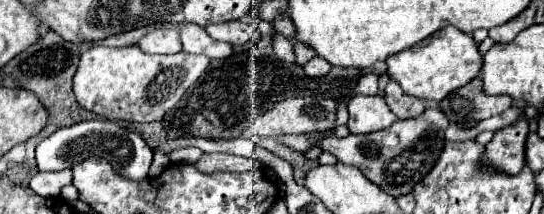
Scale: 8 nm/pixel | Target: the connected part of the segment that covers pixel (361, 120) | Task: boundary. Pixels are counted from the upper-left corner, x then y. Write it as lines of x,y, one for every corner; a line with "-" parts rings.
355,95
349,99
347,107
349,107
347,127
351,133
381,131
397,121
397,115
379,95

